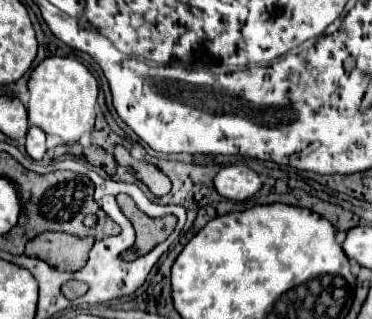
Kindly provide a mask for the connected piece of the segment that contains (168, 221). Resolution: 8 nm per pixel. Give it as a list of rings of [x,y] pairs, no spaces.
[[[118,194],[116,202],[118,202],[118,206],[122,206],[122,212],[126,214],[126,218],[132,222],[132,226],[136,230],[136,242],[128,250],[128,258],[126,260],[134,260],[138,256],[148,254],[154,246],[164,242],[176,228],[176,218],[174,216],[148,218],[146,214],[142,214],[136,208],[132,198],[126,196],[126,194]]]

